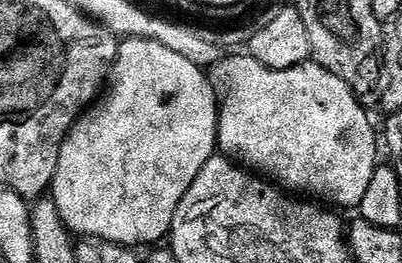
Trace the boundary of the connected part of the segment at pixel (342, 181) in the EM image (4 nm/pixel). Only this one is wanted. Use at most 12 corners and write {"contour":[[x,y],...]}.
{"contour":[[314,61],[213,67],[218,149],[358,208],[381,146]]}

